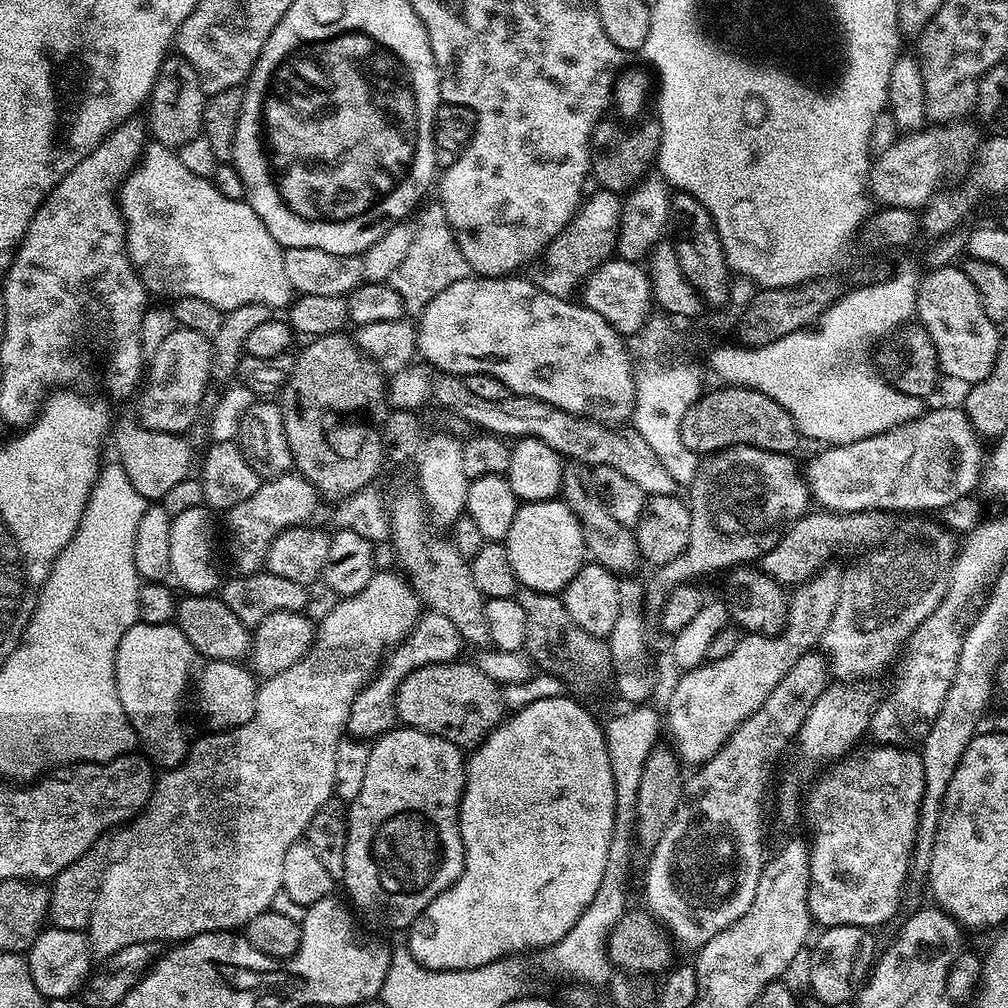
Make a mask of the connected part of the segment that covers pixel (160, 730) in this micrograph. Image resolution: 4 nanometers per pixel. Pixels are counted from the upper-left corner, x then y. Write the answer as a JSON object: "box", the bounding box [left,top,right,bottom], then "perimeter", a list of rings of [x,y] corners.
{"box":[115,623,196,770],"perimeter":[[[142,623],[126,630],[115,652],[118,700],[136,735],[141,753],[160,770],[176,768],[190,751],[180,724],[180,704],[192,678],[196,655],[189,639],[175,623]]]}

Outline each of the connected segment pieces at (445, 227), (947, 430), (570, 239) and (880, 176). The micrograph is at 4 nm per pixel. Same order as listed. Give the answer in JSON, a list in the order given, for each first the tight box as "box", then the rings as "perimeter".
[{"box":[390,202,470,314],"perimeter":[[[438,202],[427,204],[419,209],[415,217],[410,250],[406,258],[402,258],[402,266],[394,270],[390,281],[392,289],[402,298],[405,309],[413,314],[423,312],[431,300],[438,298],[438,294],[446,290],[446,286],[454,286],[454,282],[465,280],[470,274],[468,263],[458,246],[456,235],[452,233],[444,208]]]},{"box":[806,407,986,514],"perimeter":[[[959,407],[956,408],[936,408],[933,410],[925,410],[916,420],[911,420],[905,424],[898,425],[897,428],[886,430],[882,434],[874,434],[870,438],[862,438],[858,442],[850,442],[849,444],[833,444],[831,446],[821,447],[820,453],[813,458],[808,464],[808,472],[806,468],[806,483],[813,501],[816,500],[821,509],[829,512],[890,512],[893,514],[901,514],[900,512],[916,512],[912,514],[928,514],[924,512],[932,512],[935,510],[943,510],[946,506],[950,506],[954,502],[958,502],[964,496],[972,496],[975,488],[982,480],[982,473],[986,463],[986,448],[980,444],[975,430],[972,428],[968,416]]]},{"box":[531,190,622,301],"perimeter":[[[596,190],[593,193],[592,197],[589,195],[577,208],[574,218],[564,227],[562,234],[558,234],[558,238],[550,242],[550,246],[538,261],[540,269],[534,274],[531,273],[532,283],[537,288],[546,290],[546,294],[554,294],[558,298],[571,301],[575,297],[572,295],[575,292],[577,295],[588,275],[600,264],[613,259],[620,229],[622,200],[615,192]]]},{"box":[868,118,982,210],"perimeter":[[[961,118],[950,124],[925,126],[919,132],[901,135],[894,146],[879,153],[872,161],[868,173],[871,199],[885,208],[920,210],[945,186],[963,181],[960,179],[967,172],[969,175],[982,143],[979,130],[968,122]]]}]

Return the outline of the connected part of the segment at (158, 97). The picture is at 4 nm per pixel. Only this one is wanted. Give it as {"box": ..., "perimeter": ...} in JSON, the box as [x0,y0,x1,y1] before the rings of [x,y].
{"box":[146,54,206,150],"perimeter":[[[169,54],[160,63],[152,94],[146,101],[146,128],[157,144],[179,150],[186,142],[201,135],[204,127],[204,101],[206,97],[198,82],[198,74],[190,62],[179,54]]]}

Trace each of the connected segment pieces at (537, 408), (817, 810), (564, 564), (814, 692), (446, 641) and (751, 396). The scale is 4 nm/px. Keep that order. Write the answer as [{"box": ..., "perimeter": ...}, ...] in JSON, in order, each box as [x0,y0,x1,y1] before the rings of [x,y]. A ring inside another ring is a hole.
[{"box":[433,374,678,496],"perimeter":[[[451,374],[439,375],[433,381],[433,399],[460,416],[462,419],[476,424],[481,431],[491,435],[502,436],[510,440],[523,437],[537,437],[554,449],[561,457],[578,460],[589,467],[598,465],[611,466],[621,471],[630,482],[648,496],[671,496],[678,490],[672,475],[668,473],[660,458],[632,428],[615,428],[611,425],[600,424],[596,420],[571,415],[561,408],[550,406],[540,399],[530,399],[528,396],[513,394],[502,401],[484,401],[475,397],[459,376]]]},{"box":[802,744,924,930],"perimeter":[[[876,744],[871,747],[861,752],[853,751],[827,765],[819,773],[821,776],[811,781],[802,800],[802,816],[812,827],[812,840],[808,844],[808,909],[813,921],[824,928],[858,926],[876,930],[899,910],[904,883],[910,880],[912,851],[924,793],[922,758],[919,751],[908,746]]]},{"box":[502,498,586,593],"perimeter":[[[560,498],[521,503],[514,514],[514,522],[510,522],[508,537],[502,543],[506,554],[510,554],[517,585],[535,592],[563,593],[574,574],[586,563],[582,526]]]},{"box":[643,650,829,950],"perimeter":[[[816,650],[804,653],[796,659],[794,666],[790,666],[782,682],[774,686],[758,711],[741,722],[727,742],[705,764],[699,765],[692,777],[684,780],[684,793],[678,810],[670,826],[666,826],[666,834],[662,834],[655,848],[651,849],[648,873],[644,876],[643,901],[652,919],[663,925],[667,935],[679,947],[681,944],[691,950],[704,948],[714,934],[722,934],[722,930],[738,922],[738,918],[750,910],[750,902],[754,902],[754,890],[758,890],[760,875],[766,863],[764,844],[760,841],[764,836],[760,829],[760,803],[764,800],[768,767],[788,743],[791,745],[799,737],[800,727],[810,706],[814,706],[829,683],[827,659]]]},{"box":[346,611,465,742],"perimeter":[[[425,611],[417,620],[416,625],[408,631],[404,641],[397,644],[384,657],[376,675],[368,681],[368,685],[360,691],[358,698],[354,698],[354,706],[350,706],[350,714],[346,725],[347,731],[355,739],[365,742],[375,741],[376,737],[383,736],[397,727],[396,718],[396,691],[403,680],[410,673],[431,664],[451,664],[457,659],[460,648],[465,642],[458,634],[458,626],[450,622],[450,618],[437,612]]]},{"box":[681,386,802,454],"perimeter":[[[716,386],[713,392],[705,391],[699,400],[693,402],[685,412],[685,417],[681,422],[681,440],[690,451],[697,454],[707,454],[709,452],[721,452],[724,448],[733,448],[741,444],[742,446],[754,446],[758,450],[770,450],[771,452],[786,452],[789,454],[795,453],[795,448],[802,443],[802,437],[798,426],[794,422],[794,418],[790,418],[790,414],[782,406],[778,406],[778,402],[774,402],[774,398],[770,398],[766,394],[762,394],[756,388],[741,388],[739,386]]]}]

